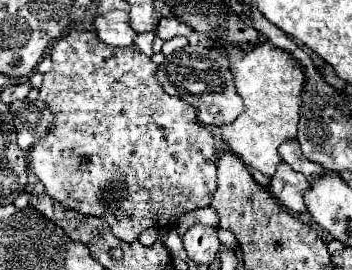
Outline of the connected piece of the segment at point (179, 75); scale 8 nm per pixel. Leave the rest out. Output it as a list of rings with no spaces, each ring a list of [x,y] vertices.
[[[186,45],[184,49],[168,55],[156,71],[156,79],[168,95],[176,95],[198,111],[198,121],[202,125],[224,125],[232,123],[242,111],[244,103],[234,89],[234,79],[228,69],[228,61],[214,49],[202,45]]]

